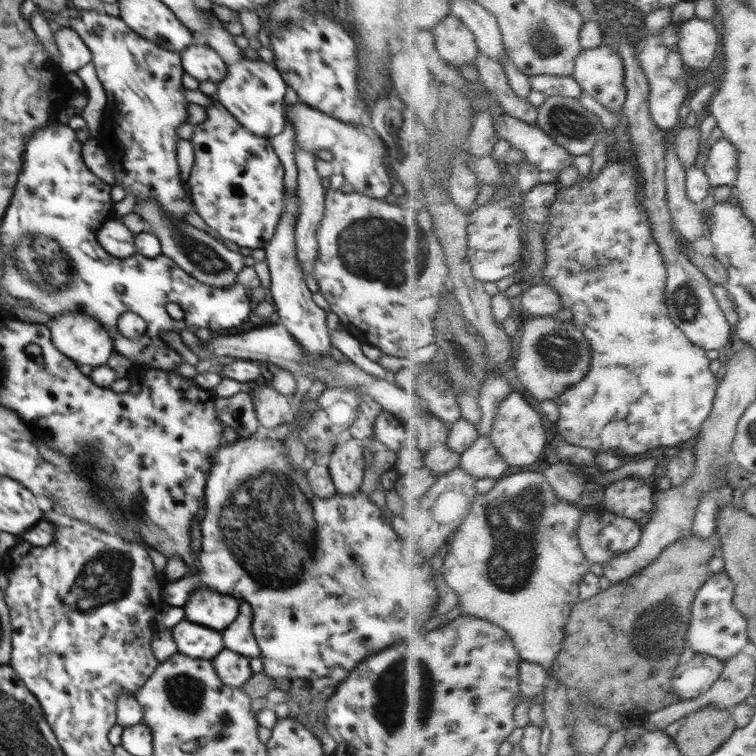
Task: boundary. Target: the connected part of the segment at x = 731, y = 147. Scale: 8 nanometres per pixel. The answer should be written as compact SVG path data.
M722 137L712 146L705 168L714 188L726 185L736 187L741 170L738 145L728 137Z

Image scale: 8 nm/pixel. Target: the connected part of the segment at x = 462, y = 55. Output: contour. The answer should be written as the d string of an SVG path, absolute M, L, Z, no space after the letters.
M454 14L433 30L441 56L454 67L476 65L481 48L472 29Z

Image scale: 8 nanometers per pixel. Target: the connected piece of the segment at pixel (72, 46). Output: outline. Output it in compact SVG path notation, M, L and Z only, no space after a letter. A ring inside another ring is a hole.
M62 26L59 32L53 32L56 45L60 49L59 66L66 73L77 71L92 60L88 45L70 27Z

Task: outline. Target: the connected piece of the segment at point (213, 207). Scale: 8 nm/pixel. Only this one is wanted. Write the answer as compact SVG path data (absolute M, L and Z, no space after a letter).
M214 98L214 102L204 109L208 113L208 118L200 124L194 124L193 137L190 139L194 163L186 182L191 192L194 210L223 239L236 243L240 248L266 249L284 214L283 164L275 153L270 139L246 130L217 99Z

